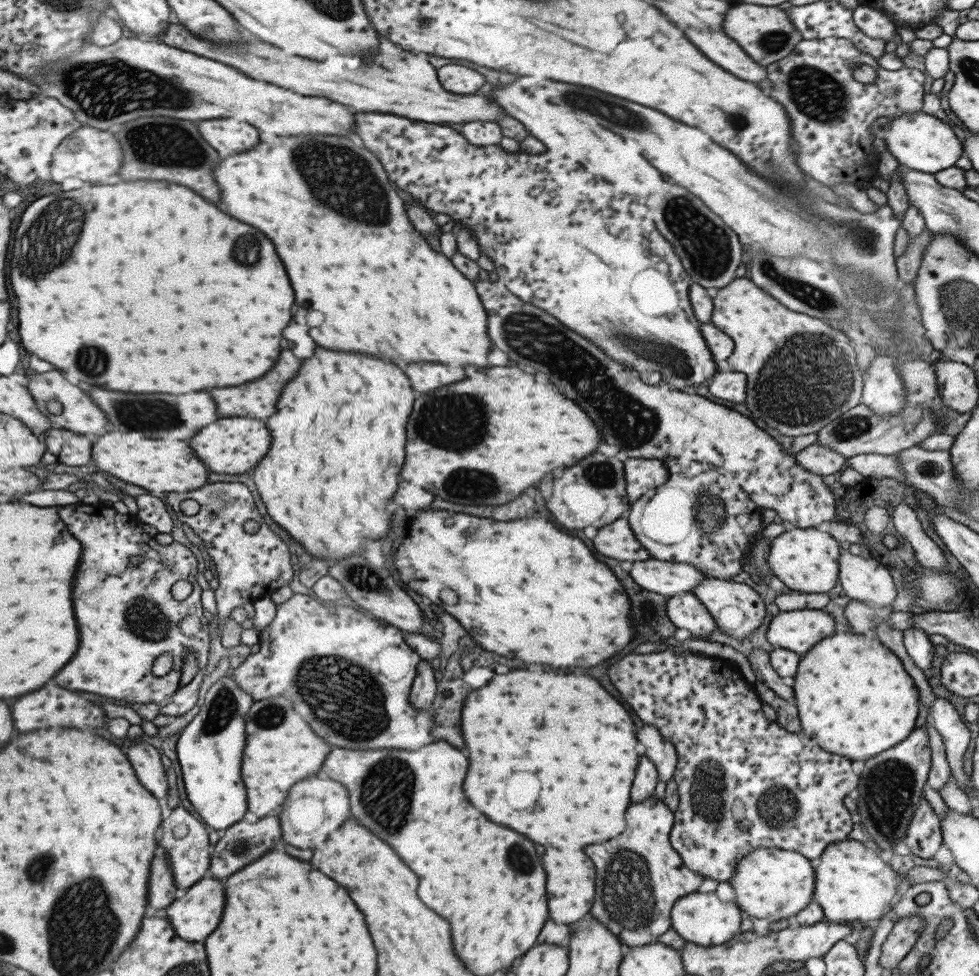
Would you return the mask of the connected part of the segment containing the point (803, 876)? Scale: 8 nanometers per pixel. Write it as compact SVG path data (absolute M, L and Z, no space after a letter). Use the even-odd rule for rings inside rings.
M755 848L736 863L728 880L733 889L736 906L742 915L767 918L769 921L794 916L812 900L814 863L794 851L779 848Z

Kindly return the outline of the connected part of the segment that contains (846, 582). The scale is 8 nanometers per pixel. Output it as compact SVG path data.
M840 551L838 558L838 581L849 598L884 607L895 598L895 589L887 569L875 559Z

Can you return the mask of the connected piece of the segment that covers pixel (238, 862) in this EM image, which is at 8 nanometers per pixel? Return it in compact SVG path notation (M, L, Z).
M275 813L259 818L251 824L242 820L237 821L235 824L224 829L223 836L213 846L207 875L213 878L225 878L225 876L233 874L235 870L239 870L245 864L253 862L257 858L257 854L267 852L279 840L280 836L279 821Z

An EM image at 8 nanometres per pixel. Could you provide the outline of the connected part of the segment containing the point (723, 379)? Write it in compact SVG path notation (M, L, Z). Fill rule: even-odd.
M717 369L717 372L708 378L706 392L715 398L739 404L745 398L745 379L739 372Z

